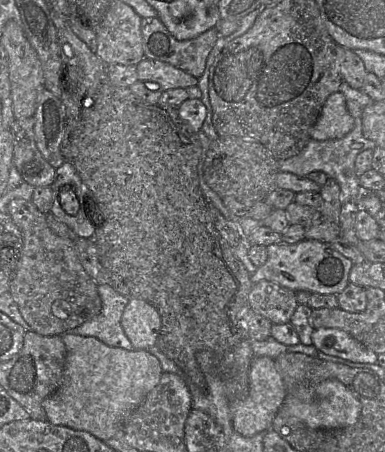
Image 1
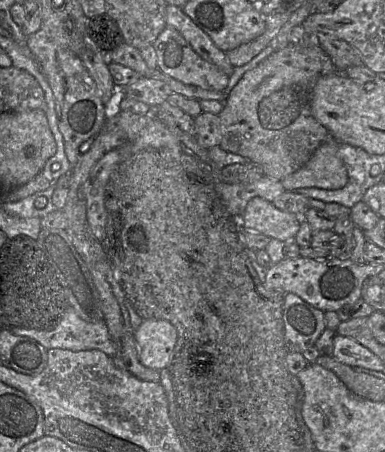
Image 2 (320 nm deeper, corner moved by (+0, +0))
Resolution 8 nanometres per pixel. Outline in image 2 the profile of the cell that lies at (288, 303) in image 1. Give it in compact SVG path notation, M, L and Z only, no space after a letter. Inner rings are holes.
M285 293L282 307L285 342L289 352L302 353L315 345L327 328L324 312L293 293Z

